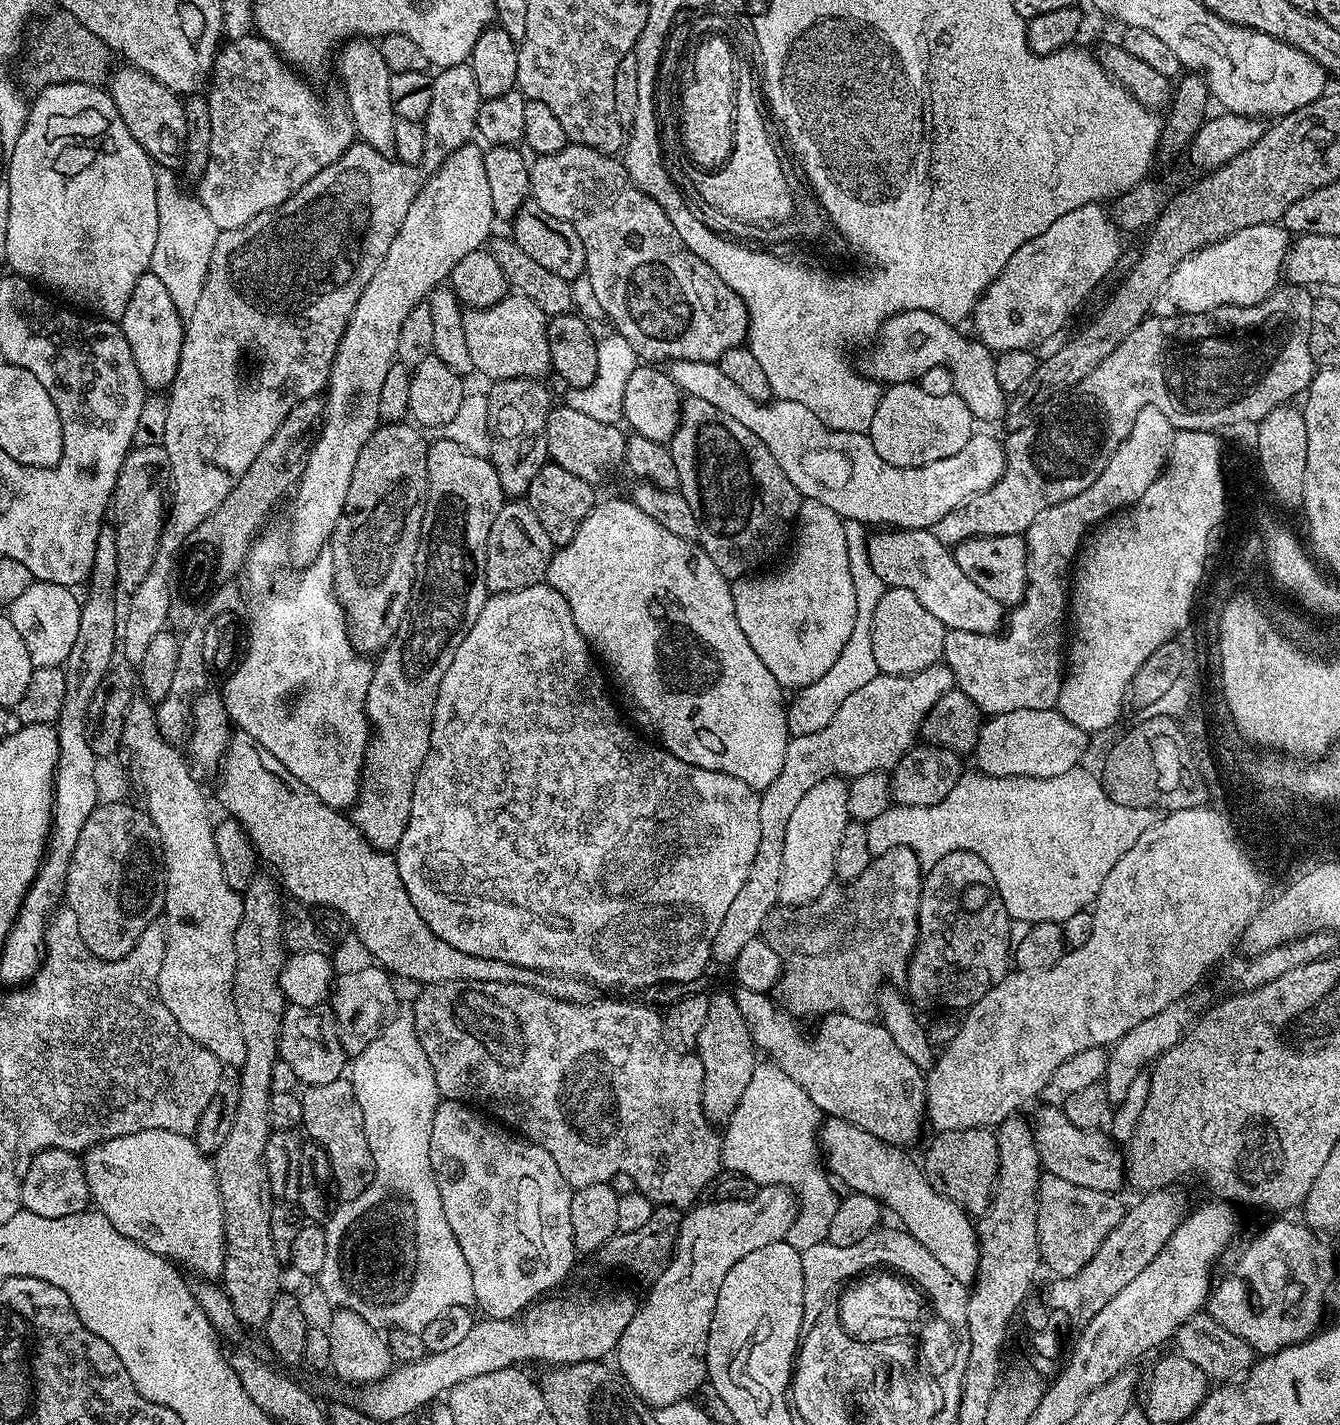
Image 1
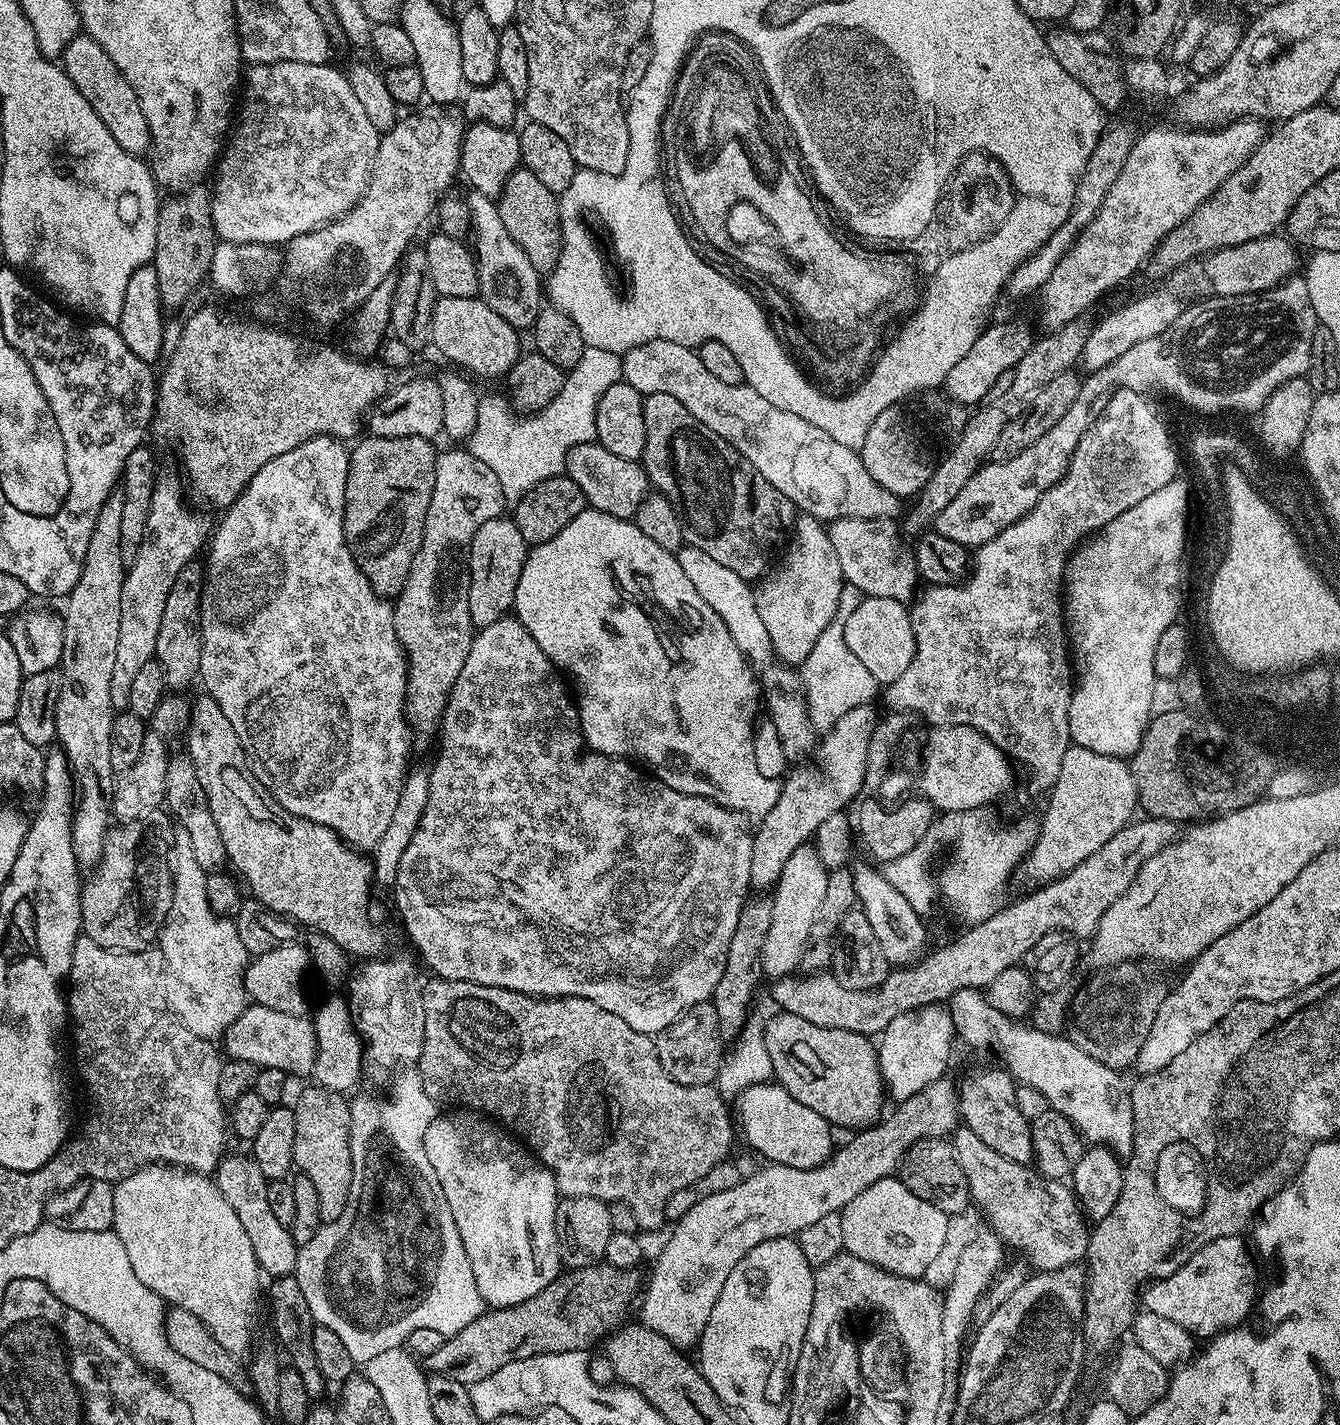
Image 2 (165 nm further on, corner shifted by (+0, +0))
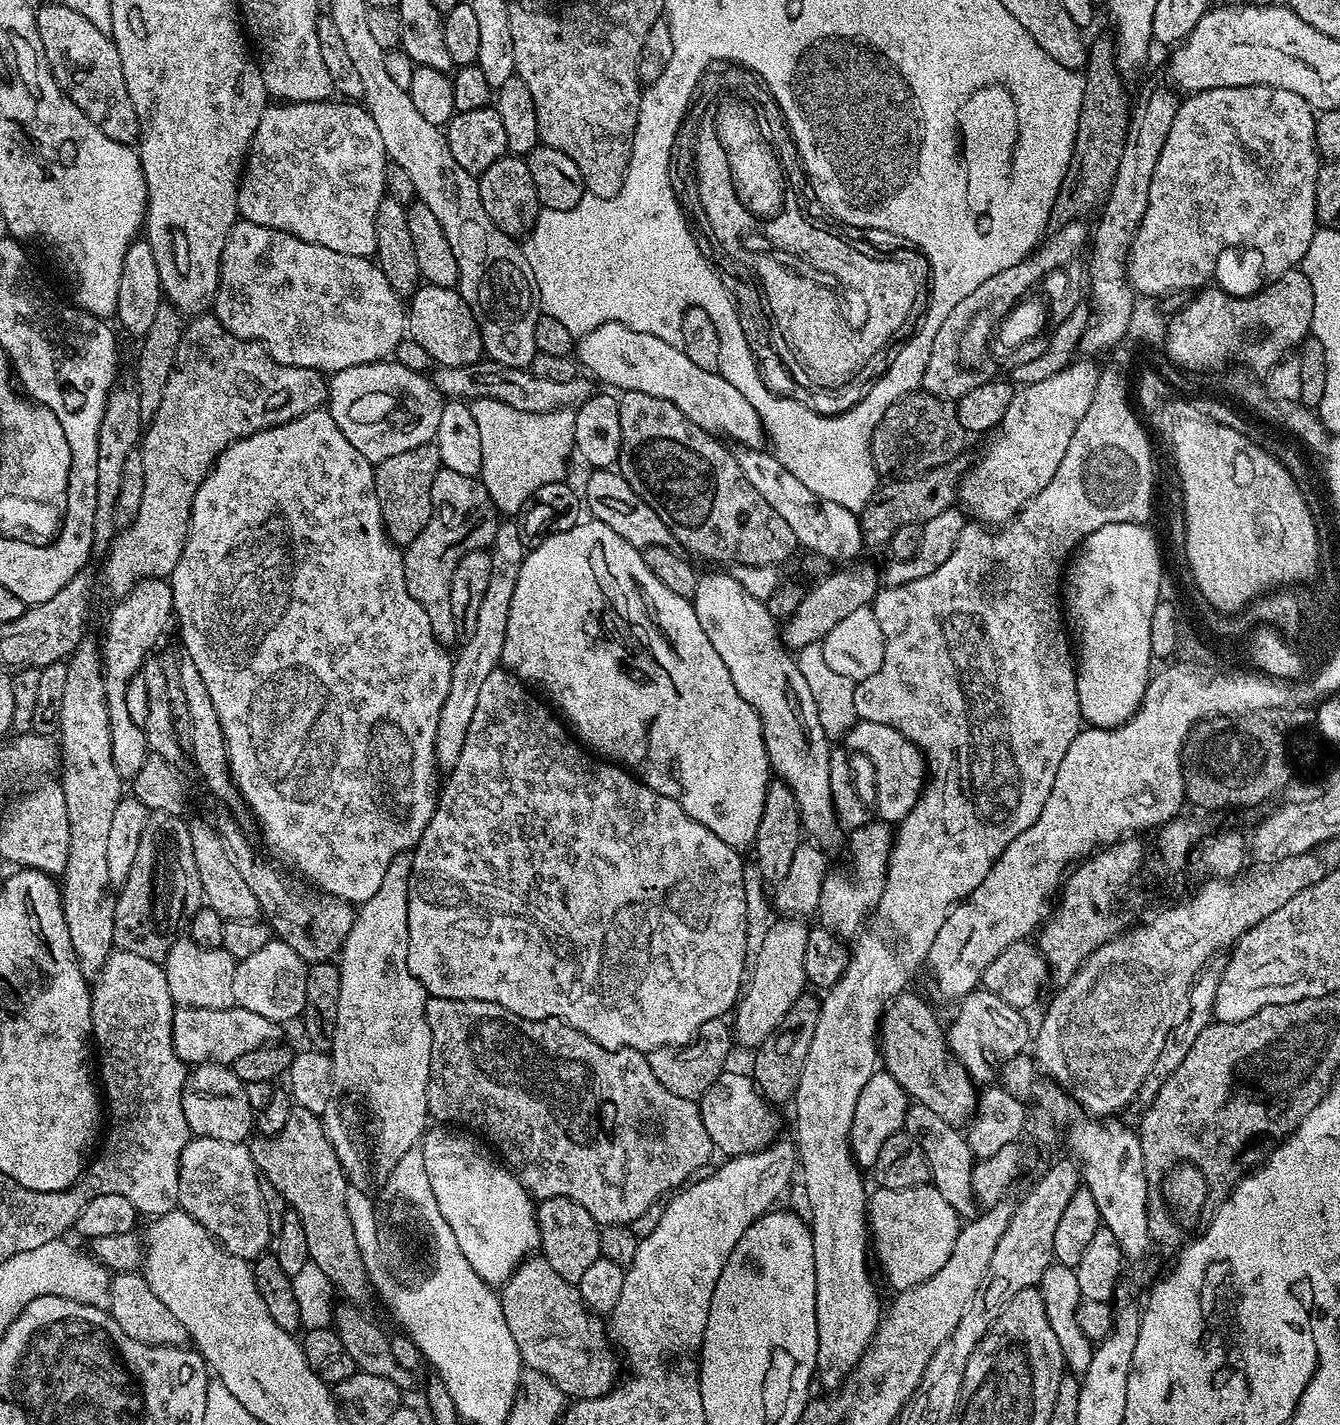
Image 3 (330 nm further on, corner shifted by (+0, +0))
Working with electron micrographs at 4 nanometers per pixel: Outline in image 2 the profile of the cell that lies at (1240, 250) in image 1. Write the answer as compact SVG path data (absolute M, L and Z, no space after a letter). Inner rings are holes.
M1161 292L1150 296L1140 296L1137 300L1132 300L1129 304L1114 309L1109 316L1102 317L1097 324L1091 325L1086 338L1086 346L1079 359L1082 368L1084 364L1085 373L1091 374L1110 366L1110 362L1114 362L1114 358L1122 358L1122 354L1130 350L1130 346L1138 346L1138 342L1146 342L1146 338L1154 338L1154 334L1162 334L1162 330L1166 330L1170 322L1180 317L1181 301L1171 294Z

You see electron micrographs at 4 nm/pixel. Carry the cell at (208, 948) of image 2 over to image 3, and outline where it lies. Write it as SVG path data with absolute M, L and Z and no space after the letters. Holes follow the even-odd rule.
M177 938L168 952L168 959L162 964L173 1005L206 1010L233 1007L236 1002L234 970L237 963L223 948L204 948L201 944L195 944L191 938Z

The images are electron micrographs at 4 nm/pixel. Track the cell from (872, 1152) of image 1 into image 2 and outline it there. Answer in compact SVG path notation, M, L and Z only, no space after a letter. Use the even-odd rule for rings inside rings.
M765 1082L750 1086L741 1092L734 1104L734 1116L738 1121L738 1132L744 1135L744 1140L763 1159L770 1164L781 1164L790 1166L794 1170L810 1170L823 1164L827 1164L834 1151L832 1144L833 1125L828 1123L822 1114L817 1114L815 1110L810 1110L810 1106L802 1106L798 1098L794 1098L787 1092L781 1084L775 1082Z

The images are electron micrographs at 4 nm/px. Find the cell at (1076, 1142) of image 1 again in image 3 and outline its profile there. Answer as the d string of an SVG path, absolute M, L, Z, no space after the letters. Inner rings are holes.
M905 990L884 1010L878 1033L878 1056L883 1071L889 1072L915 1103L926 1106L957 1126L969 1123L977 1111L978 1089L968 1071L948 1050L945 1025L936 1021L932 1008L912 990Z

